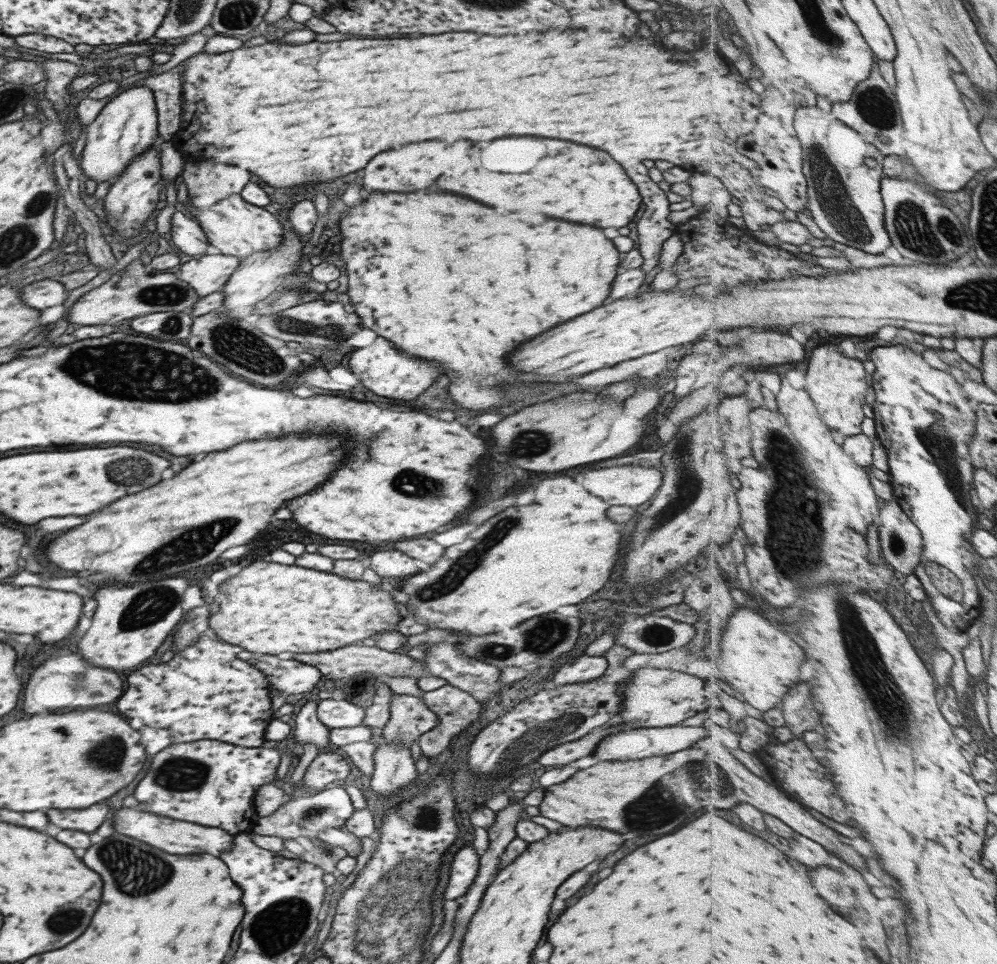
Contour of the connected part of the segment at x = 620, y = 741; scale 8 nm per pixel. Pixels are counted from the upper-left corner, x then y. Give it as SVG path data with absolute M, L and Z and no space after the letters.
M678 724L676 726L665 726L665 727L650 727L650 728L633 728L624 729L617 733L609 734L602 740L597 742L596 748L594 749L593 756L601 761L616 761L616 760L638 760L642 758L648 758L652 756L666 756L685 748L691 747L694 743L698 743L702 738L708 734L710 730L703 728L699 724L692 727L691 725Z

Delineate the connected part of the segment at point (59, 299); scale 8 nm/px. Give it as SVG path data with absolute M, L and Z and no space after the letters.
M42 280L24 288L24 304L44 310L50 306L58 306L68 298L68 291L60 281Z

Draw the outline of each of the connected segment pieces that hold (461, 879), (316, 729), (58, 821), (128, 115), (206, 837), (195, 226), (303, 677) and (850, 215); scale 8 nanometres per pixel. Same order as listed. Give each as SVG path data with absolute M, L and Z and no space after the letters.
M468 846L458 850L450 864L450 874L448 874L448 886L444 890L445 900L456 900L466 894L468 887L476 878L479 869L480 852Z
M314 698L305 703L294 720L294 736L301 745L314 744L320 748L328 748L329 728L320 722L317 715L319 700Z
M94 804L90 808L80 810L48 810L48 820L62 830L80 830L80 832L94 832L108 816L106 804Z
M139 77L129 81L124 88L115 94L98 113L98 116L87 126L87 141L79 158L84 176L97 183L118 179L135 158L152 148L158 140L158 118L152 89L139 84Z
M120 808L120 810L116 810L112 820L114 820L114 830L118 834L132 836L136 840L142 840L146 844L152 844L152 846L156 846L164 852L172 852L172 854L202 854L202 852L208 852L208 854L220 856L220 852L229 851L233 845L233 835L222 828L206 827L181 820L170 820L170 818L154 816L150 812Z
M180 208L170 218L172 242L184 252L196 259L205 259L208 239L200 225L184 215Z
M256 655L250 663L267 676L272 689L285 696L307 695L320 686L320 670L294 658L281 660L277 655Z
M820 106L800 107L793 116L796 118L794 123L798 138L806 152L806 176L810 180L810 210L814 212L818 226L834 241L864 249L870 254L884 254L893 244L887 227L887 205L883 195L886 155L832 111L826 112Z

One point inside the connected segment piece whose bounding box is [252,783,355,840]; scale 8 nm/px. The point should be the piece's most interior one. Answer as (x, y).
(331, 808)

